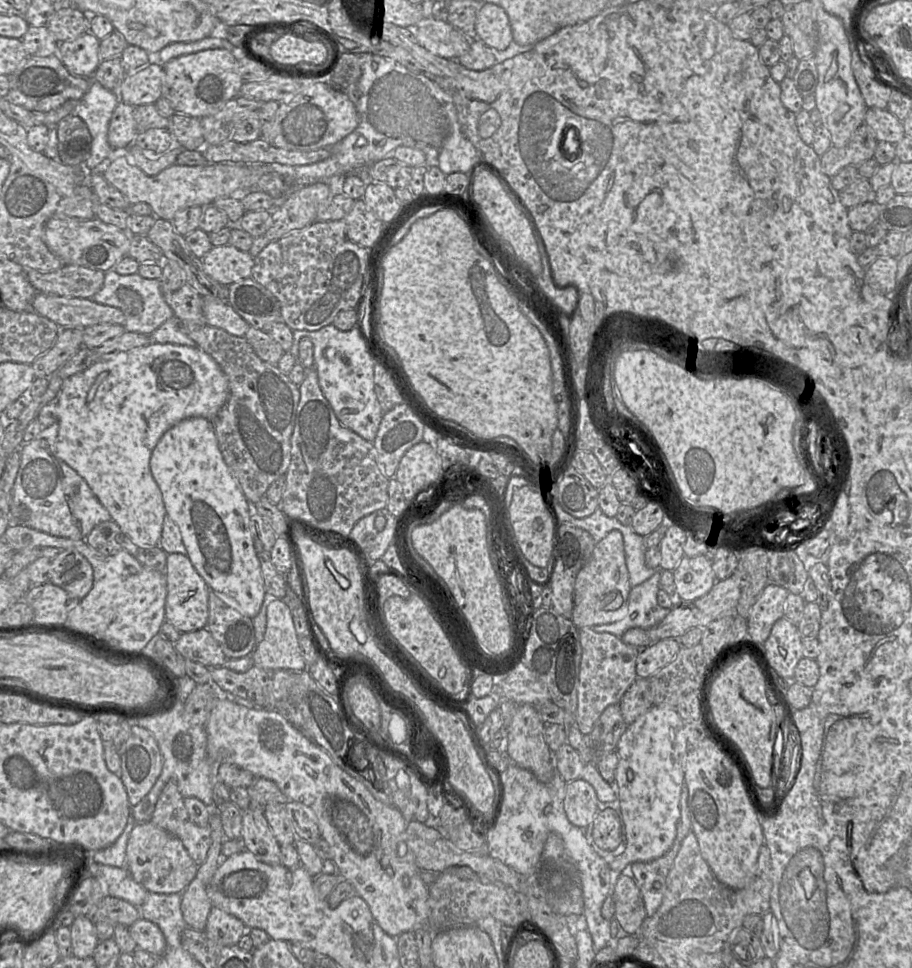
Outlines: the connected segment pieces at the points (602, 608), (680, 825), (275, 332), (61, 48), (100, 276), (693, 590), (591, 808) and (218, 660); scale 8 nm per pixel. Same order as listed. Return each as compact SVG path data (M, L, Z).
M612 530L595 545L590 560L579 571L574 588L572 621L579 628L592 628L600 624L620 621L628 613L628 601L632 587L626 565L623 535Z
M683 780L680 818L677 822L676 838L671 848L663 856L653 861L638 861L631 863L621 873L635 879L642 892L647 917L653 916L662 905L666 891L667 876L673 866L682 840L690 831L691 823L687 814Z
M251 276L227 286L228 304L250 326L271 336L287 352L293 345L293 330L282 323L275 296Z
M86 32L74 40L59 43L57 54L71 74L91 80L101 62L100 41Z
M64 265L52 273L24 268L25 276L38 293L92 298L102 287L105 272L80 265Z
M705 555L685 556L673 573L677 593L683 602L704 596L717 582L712 561Z
M579 778L566 783L563 807L567 819L579 828L586 828L597 809L598 799L591 784Z
M205 628L194 632L184 632L174 643L174 648L186 660L202 664L205 667L223 667L229 659Z

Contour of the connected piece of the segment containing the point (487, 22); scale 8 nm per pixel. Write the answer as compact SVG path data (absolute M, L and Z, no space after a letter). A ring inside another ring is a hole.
M483 2L477 14L475 28L477 38L489 47L504 50L513 41L508 15L496 4Z

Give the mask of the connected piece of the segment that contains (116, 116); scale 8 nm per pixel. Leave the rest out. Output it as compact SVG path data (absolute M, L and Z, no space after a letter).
M119 102L108 126L108 143L112 149L128 148L138 133L134 120L134 107Z

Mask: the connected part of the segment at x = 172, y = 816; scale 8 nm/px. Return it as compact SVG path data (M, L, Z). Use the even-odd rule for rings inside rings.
M170 779L164 786L152 814L151 823L177 836L183 843L190 857L200 866L207 858L211 846L211 829L208 826L198 826L189 817L184 804L184 797L178 790L175 779Z

